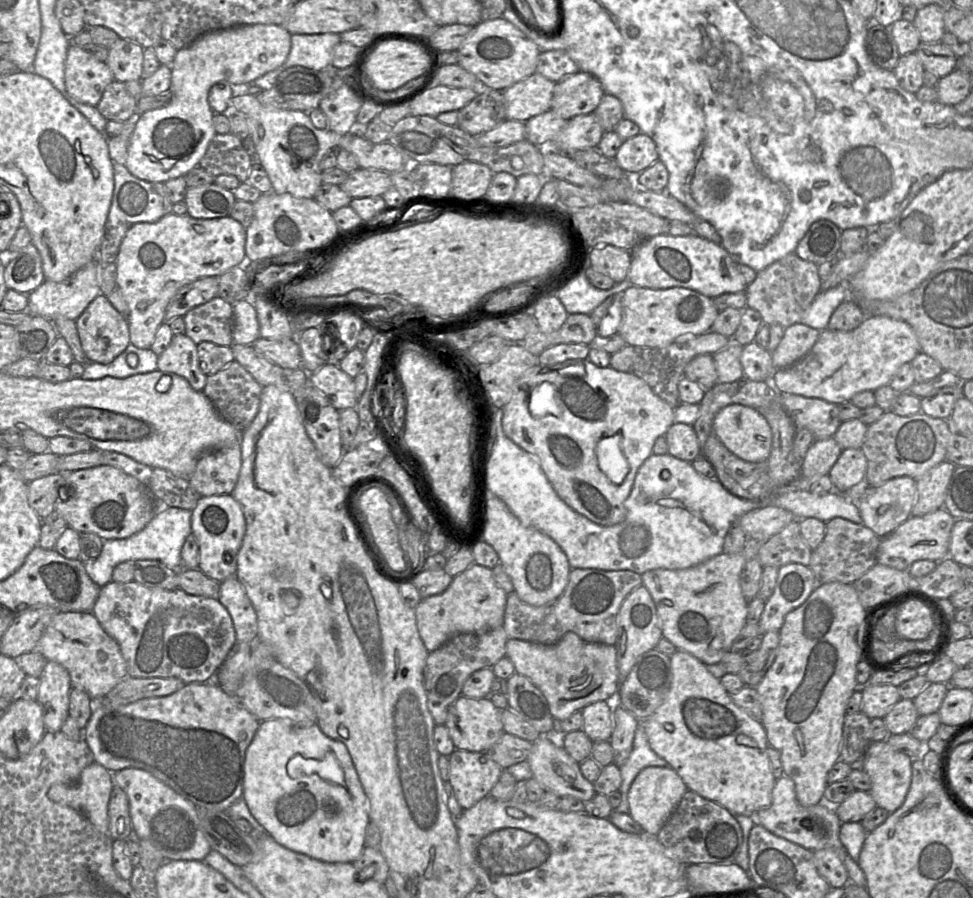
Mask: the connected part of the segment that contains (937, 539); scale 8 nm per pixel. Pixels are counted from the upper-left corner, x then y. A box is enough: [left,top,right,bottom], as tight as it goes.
[876,507,955,570]

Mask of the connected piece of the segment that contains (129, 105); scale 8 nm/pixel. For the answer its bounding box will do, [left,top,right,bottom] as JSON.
[96,80,136,122]

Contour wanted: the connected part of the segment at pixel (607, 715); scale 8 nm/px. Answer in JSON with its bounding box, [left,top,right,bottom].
[582,701,613,741]

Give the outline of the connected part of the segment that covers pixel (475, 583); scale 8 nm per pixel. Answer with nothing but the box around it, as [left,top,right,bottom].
[414,563,507,653]

